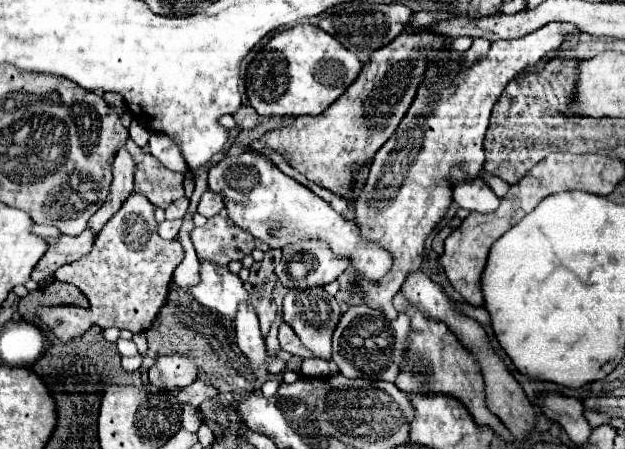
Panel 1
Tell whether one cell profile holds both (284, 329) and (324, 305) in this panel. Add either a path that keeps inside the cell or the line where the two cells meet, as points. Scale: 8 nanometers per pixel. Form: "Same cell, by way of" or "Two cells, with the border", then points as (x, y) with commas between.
Two cells, with the border (284, 321), (293, 328), (299, 340), (301, 340), (301, 344), (311, 352), (312, 357)

